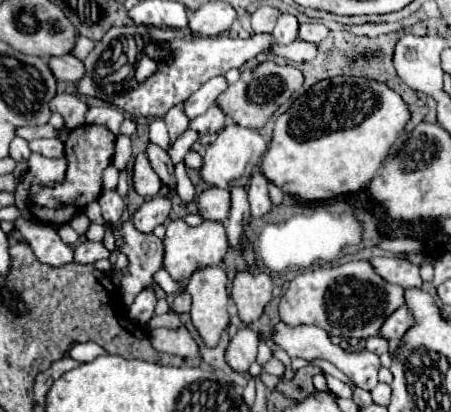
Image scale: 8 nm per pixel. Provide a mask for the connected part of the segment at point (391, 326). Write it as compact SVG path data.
M399 307L393 315L387 317L387 321L381 327L381 335L387 339L401 339L407 329L411 329L411 325L415 325L415 317L411 317L411 311L407 307Z

